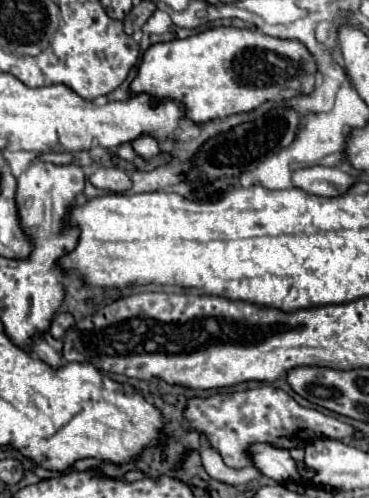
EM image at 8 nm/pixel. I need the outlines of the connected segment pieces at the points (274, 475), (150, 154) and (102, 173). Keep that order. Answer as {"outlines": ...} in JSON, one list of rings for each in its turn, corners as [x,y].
{"outlines":[[[[256,444],[250,448],[250,452],[252,452],[256,468],[264,476],[268,476],[276,482],[300,480],[300,476],[296,472],[296,462],[292,460],[288,450],[282,450],[282,448],[270,446],[270,444]]],[[[142,136],[142,138],[138,138],[138,140],[134,140],[132,142],[132,148],[134,148],[134,152],[138,154],[138,156],[142,156],[144,160],[150,160],[150,158],[154,158],[154,156],[158,156],[162,150],[160,150],[160,144],[154,140],[154,138],[150,138],[150,136]]],[[[116,166],[98,168],[94,174],[88,176],[88,180],[96,188],[104,188],[104,190],[110,190],[110,192],[128,192],[132,188],[130,176],[122,168],[116,168]]]]}

